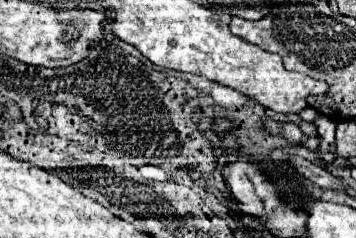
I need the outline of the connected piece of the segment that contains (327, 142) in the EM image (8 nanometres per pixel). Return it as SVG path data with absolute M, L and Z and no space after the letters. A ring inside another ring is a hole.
M320 115L314 125L318 127L318 133L320 133L320 149L322 151L328 151L328 153L334 153L336 145L334 145L334 131L336 131L336 123L326 117L326 115Z

